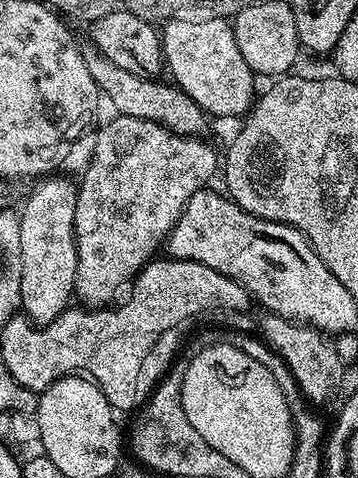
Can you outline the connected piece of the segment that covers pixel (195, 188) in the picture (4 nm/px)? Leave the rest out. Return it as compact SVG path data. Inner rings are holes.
M112 116L97 132L96 143L92 146L92 163L85 168L84 179L78 182L74 216L78 256L74 294L84 301L81 303L85 307L107 308L113 305L140 269L161 253L168 233L174 224L178 224L190 196L205 189L215 174L217 177L218 154L216 158L215 148L204 141L208 140L200 136L175 134L162 124L134 116Z

